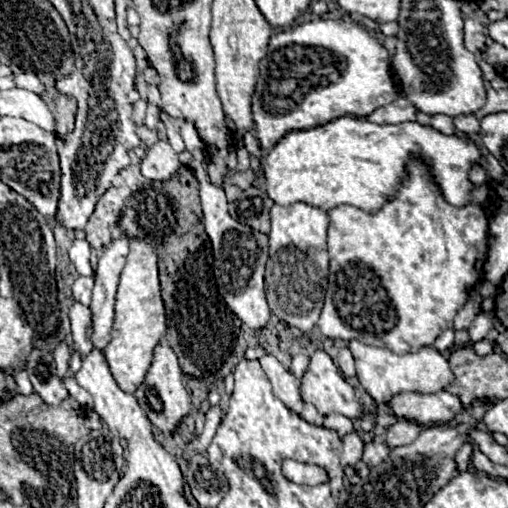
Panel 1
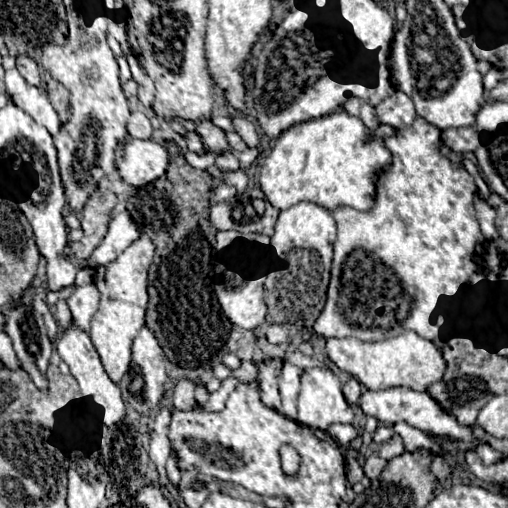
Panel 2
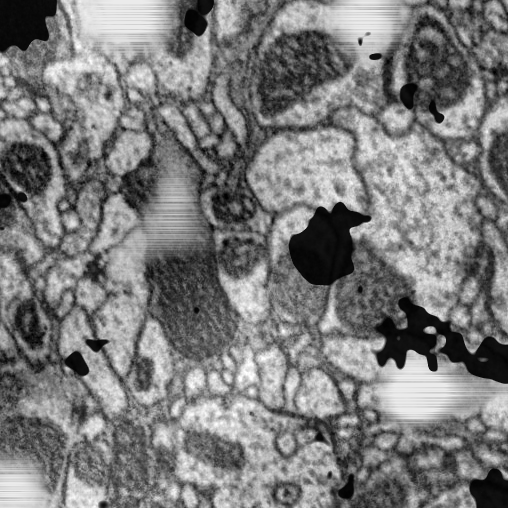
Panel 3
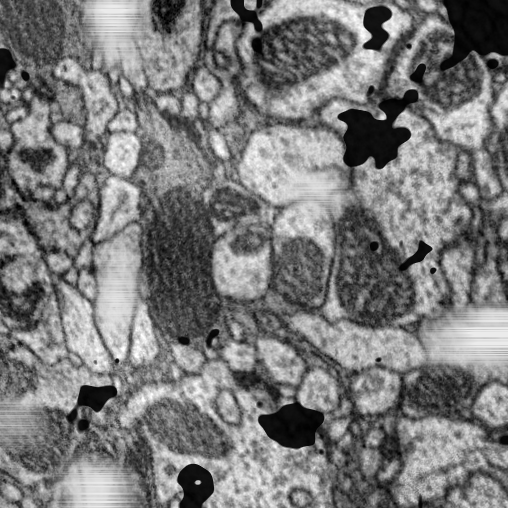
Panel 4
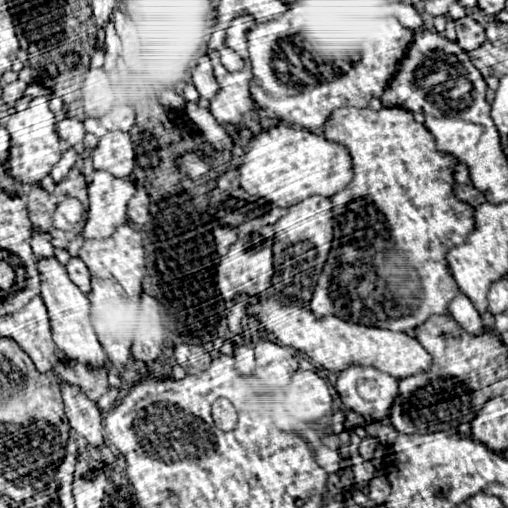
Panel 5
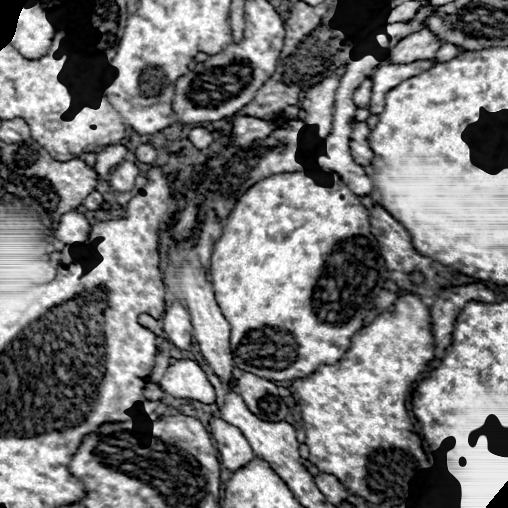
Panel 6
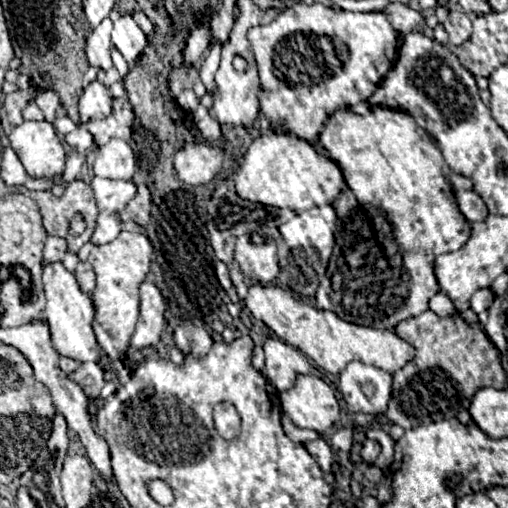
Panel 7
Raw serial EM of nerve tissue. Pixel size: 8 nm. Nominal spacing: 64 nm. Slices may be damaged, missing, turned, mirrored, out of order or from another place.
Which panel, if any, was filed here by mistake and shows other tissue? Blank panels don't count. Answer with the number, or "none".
6

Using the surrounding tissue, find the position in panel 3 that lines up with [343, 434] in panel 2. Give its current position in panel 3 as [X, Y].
[340, 423]

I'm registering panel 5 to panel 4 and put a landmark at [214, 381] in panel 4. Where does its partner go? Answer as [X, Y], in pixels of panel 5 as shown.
[216, 387]

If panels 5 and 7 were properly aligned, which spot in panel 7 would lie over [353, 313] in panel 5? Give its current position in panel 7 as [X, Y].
[353, 316]

